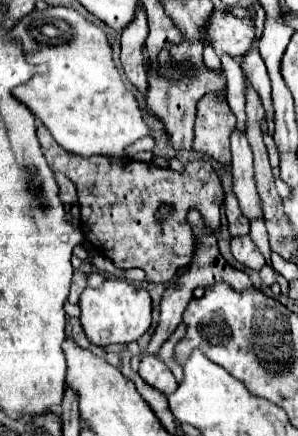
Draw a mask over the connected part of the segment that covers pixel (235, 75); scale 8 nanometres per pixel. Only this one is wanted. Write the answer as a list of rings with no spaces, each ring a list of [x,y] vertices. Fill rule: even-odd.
[[[224,54],[221,58],[221,66],[227,79],[227,103],[235,114],[236,127],[246,132],[245,90],[246,82],[240,64],[233,57]]]

